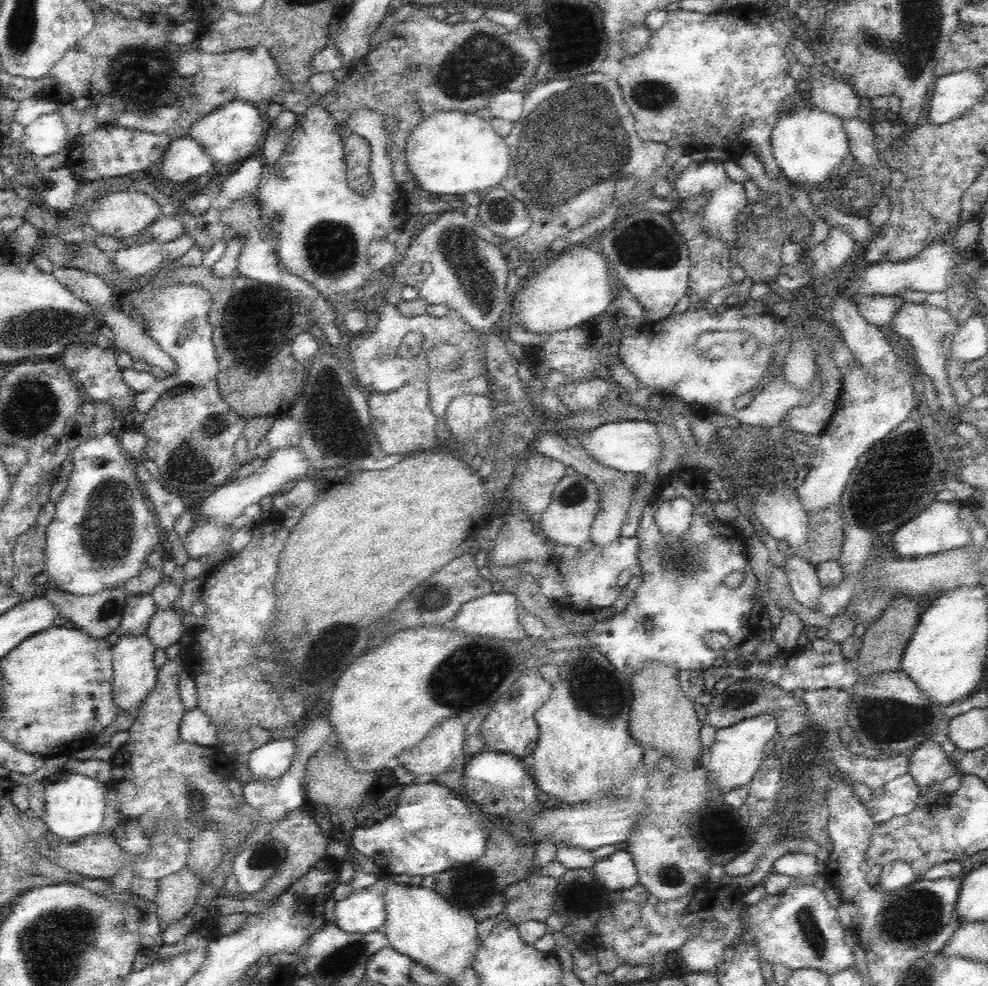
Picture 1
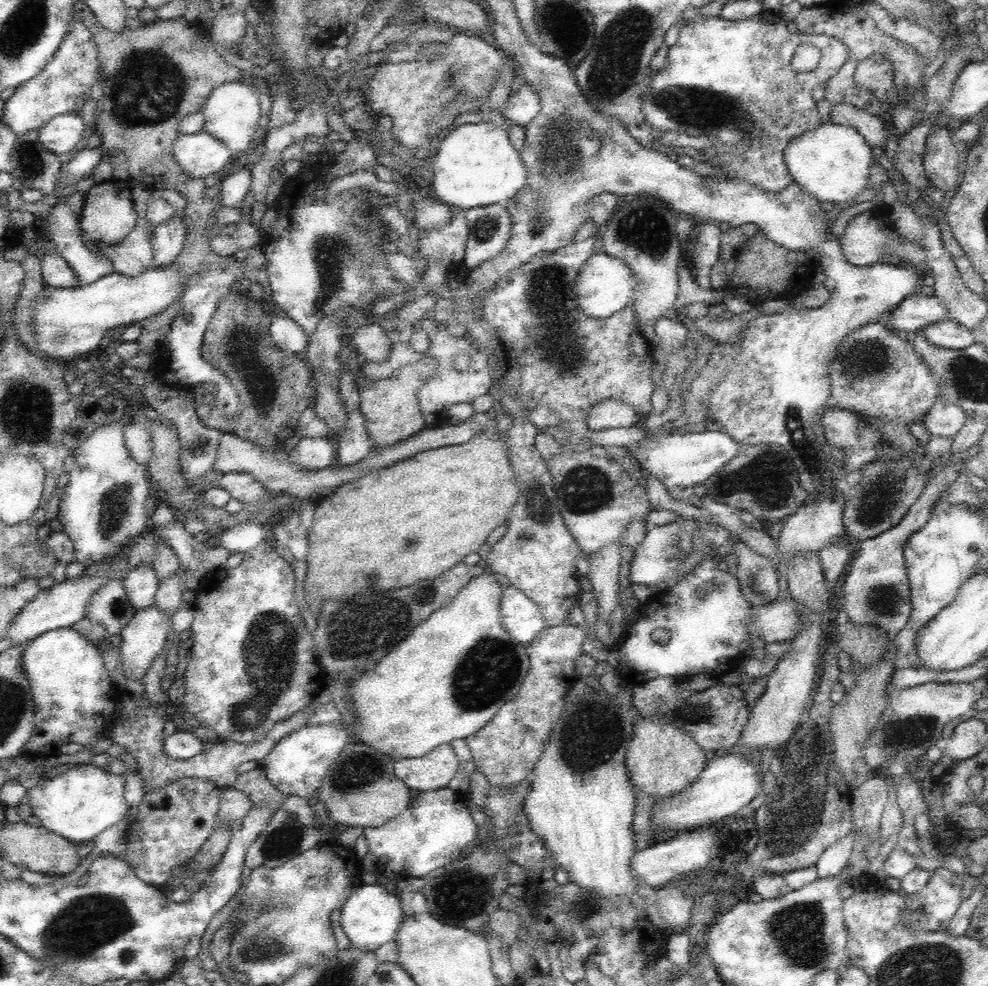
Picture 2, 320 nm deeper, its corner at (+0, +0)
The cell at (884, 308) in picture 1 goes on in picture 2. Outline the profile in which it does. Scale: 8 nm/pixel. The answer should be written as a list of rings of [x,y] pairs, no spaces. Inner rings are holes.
[[[919,292],[909,294],[890,312],[889,327],[895,332],[904,330],[916,333],[924,326],[948,319],[944,301],[936,295],[924,295]]]

